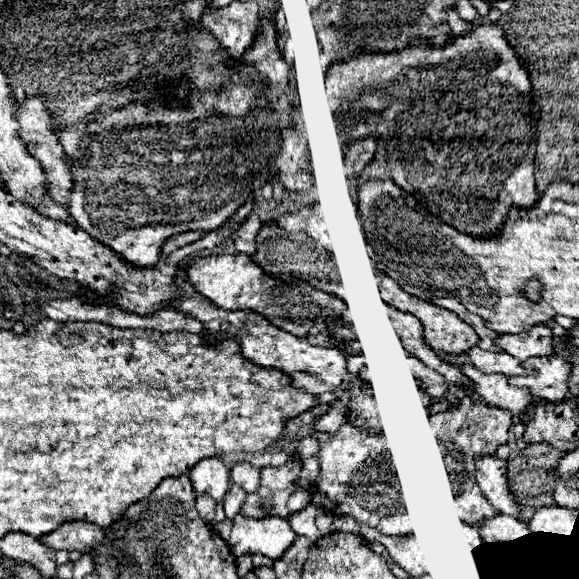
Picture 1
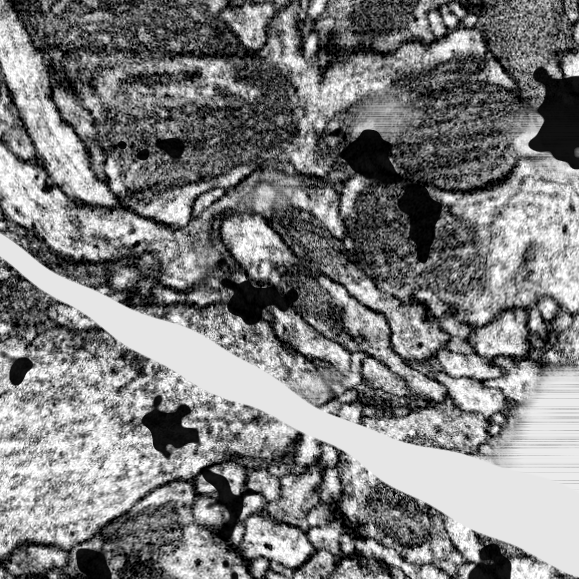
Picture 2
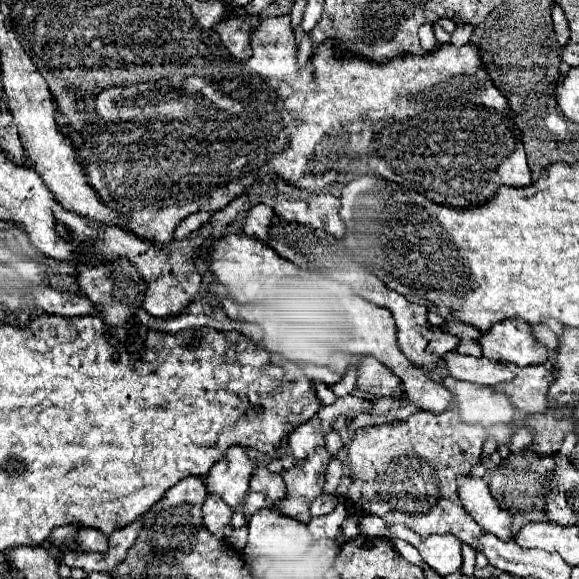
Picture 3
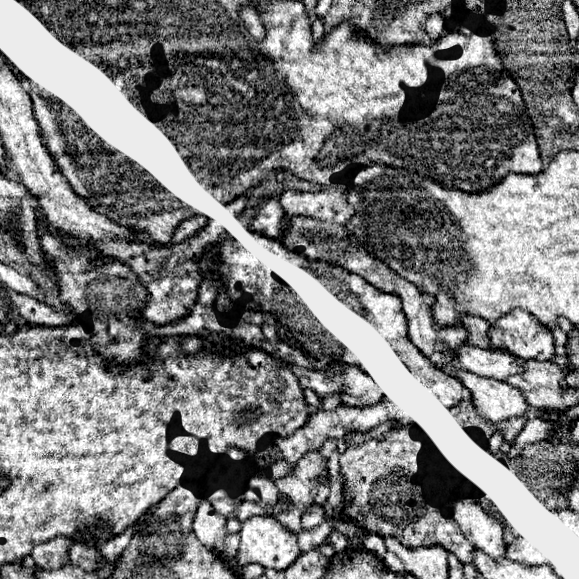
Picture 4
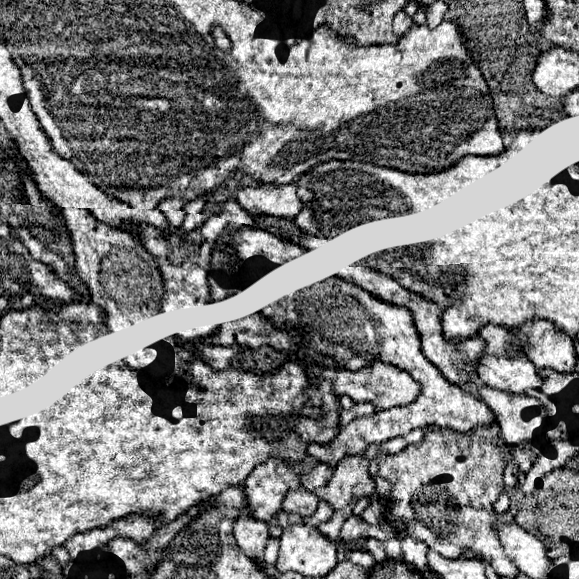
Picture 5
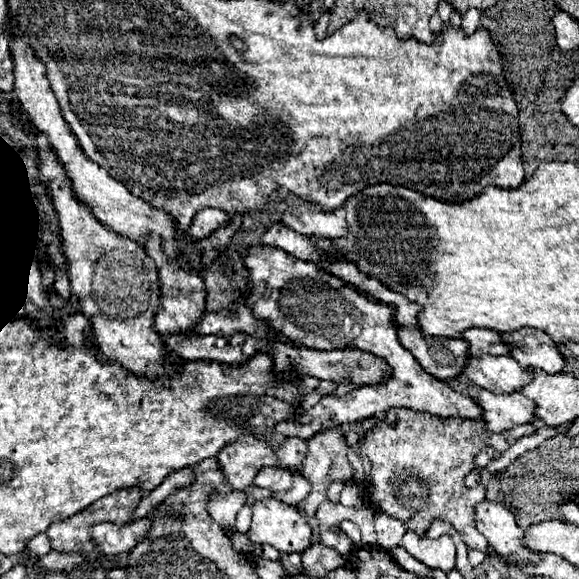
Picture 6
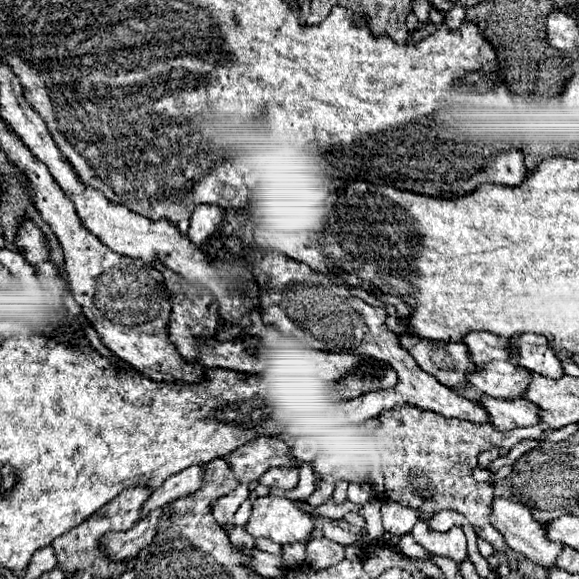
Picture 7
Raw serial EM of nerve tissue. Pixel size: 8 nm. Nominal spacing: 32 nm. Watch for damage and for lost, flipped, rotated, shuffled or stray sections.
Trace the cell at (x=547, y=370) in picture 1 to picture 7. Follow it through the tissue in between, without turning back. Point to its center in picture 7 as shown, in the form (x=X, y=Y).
(x=565, y=400)

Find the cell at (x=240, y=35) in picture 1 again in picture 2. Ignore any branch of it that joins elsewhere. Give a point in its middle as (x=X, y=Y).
(x=249, y=23)

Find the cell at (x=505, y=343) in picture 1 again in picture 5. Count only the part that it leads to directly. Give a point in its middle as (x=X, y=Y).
(x=549, y=348)

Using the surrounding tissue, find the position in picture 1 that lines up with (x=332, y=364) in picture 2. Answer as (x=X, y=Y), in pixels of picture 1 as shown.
(x=320, y=372)

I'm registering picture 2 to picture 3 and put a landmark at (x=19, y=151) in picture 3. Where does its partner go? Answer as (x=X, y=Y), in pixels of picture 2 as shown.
(x=25, y=140)

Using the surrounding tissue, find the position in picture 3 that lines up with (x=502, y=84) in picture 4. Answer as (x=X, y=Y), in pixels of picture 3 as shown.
(x=492, y=94)

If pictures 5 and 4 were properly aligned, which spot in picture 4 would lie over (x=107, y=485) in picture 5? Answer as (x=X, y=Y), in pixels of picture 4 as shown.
(x=73, y=488)

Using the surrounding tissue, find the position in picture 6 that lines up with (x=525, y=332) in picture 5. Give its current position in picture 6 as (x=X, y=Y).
(x=507, y=336)

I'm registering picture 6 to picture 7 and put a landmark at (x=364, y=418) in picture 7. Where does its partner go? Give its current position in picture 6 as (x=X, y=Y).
(x=354, y=418)

